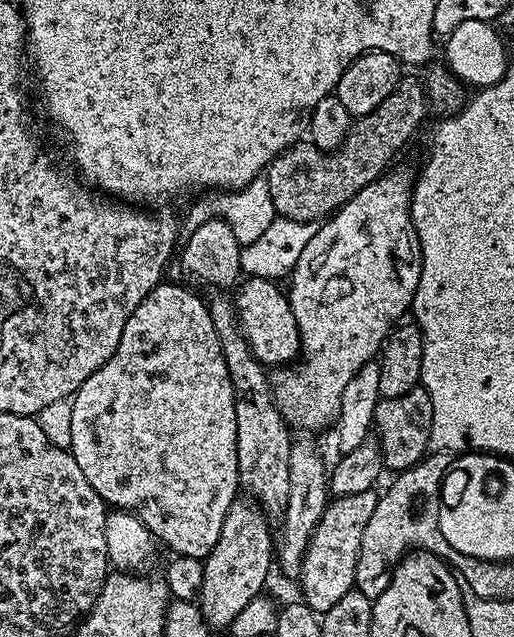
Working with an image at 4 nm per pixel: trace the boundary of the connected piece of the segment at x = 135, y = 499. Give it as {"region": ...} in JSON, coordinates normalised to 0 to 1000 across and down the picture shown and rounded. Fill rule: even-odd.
{"region":[[[317,443],[298,452],[288,462],[288,468],[280,468],[280,474],[272,474],[272,480],[265,480],[265,487],[257,487],[257,499],[249,499],[249,505],[241,505],[241,524],[233,524],[233,543],[226,543],[218,562],[210,562],[210,568],[202,575],[195,575],[195,581],[187,581],[187,587],[173,590],[171,595],[152,608],[150,615],[146,615],[140,623],[140,694],[136,695],[132,708],[148,719],[148,732],[156,732],[156,739],[163,743],[163,750],[171,750],[171,758],[179,761],[179,769],[187,769],[187,776],[195,776],[195,782],[206,793],[222,801],[237,799],[243,804],[253,804],[288,830],[296,843],[305,845],[309,849],[315,846],[317,851],[333,860],[333,868],[399,881],[401,871],[412,863],[412,857],[420,857],[420,845],[428,845],[428,830],[436,826],[436,813],[444,807],[451,788],[467,772],[463,721],[459,719],[459,637],[455,636],[455,608],[444,593],[444,575],[436,575],[436,556],[428,543],[428,531],[420,524],[420,512],[412,512],[409,487],[399,469],[391,471],[381,460],[368,458],[366,454],[352,452],[346,446]]]}

